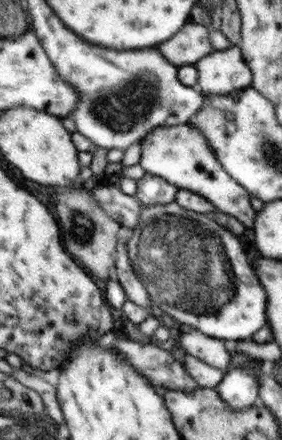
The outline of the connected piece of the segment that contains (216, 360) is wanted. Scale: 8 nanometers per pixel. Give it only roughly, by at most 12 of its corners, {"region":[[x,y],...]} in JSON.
{"region":[[195,329],[177,338],[195,358],[231,368],[230,344]]}

